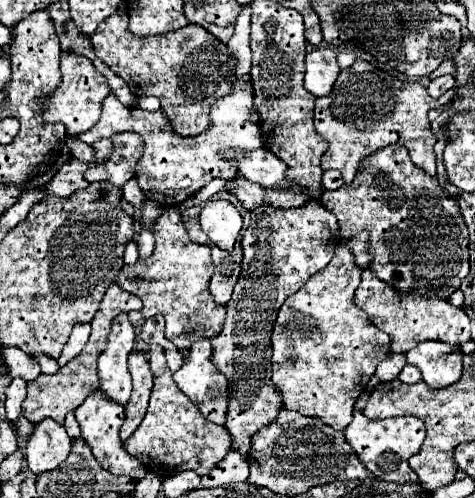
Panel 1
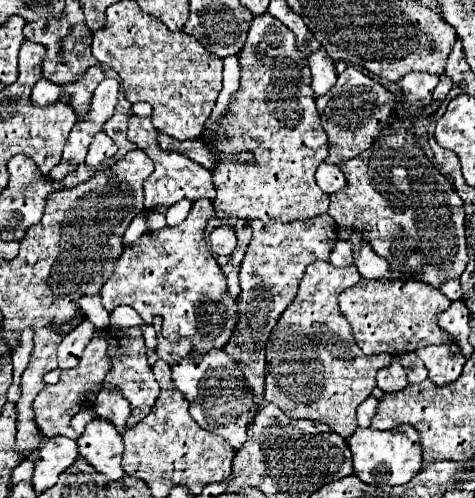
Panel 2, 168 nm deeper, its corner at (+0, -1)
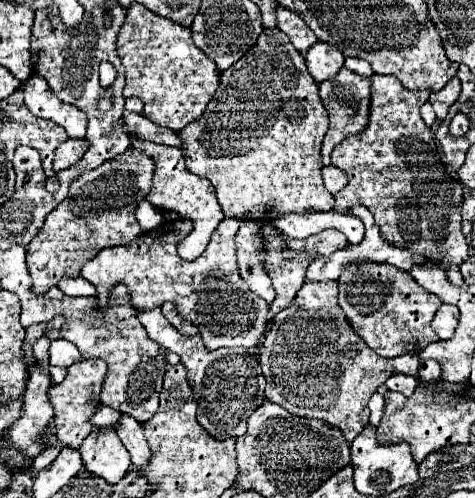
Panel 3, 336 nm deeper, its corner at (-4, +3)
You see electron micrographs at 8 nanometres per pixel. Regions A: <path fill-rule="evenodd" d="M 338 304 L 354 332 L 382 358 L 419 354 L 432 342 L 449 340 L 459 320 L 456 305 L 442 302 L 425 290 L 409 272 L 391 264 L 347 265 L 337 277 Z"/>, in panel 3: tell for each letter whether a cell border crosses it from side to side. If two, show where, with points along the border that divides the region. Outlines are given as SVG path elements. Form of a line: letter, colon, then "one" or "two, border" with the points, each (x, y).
A: two, border (442, 302), (435, 311), (430, 323), (439, 338)

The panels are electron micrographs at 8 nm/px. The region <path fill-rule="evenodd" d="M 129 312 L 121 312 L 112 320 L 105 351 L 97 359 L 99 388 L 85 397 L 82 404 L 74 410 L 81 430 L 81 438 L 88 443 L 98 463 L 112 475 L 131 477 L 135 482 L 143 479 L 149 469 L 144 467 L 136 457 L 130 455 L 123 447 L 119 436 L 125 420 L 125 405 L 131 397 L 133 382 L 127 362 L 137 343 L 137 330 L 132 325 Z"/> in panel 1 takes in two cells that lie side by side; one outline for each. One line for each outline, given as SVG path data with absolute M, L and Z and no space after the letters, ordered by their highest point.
M121 312L112 320L105 351L101 351L97 359L99 389L104 391L107 397L124 406L128 403L133 389L127 362L130 353L136 347L134 339L136 343L138 339L136 327L132 325L128 315L129 312Z
M98 388L84 398L82 404L74 410L74 413L80 426L81 438L88 443L95 459L98 460L103 469L106 469L112 475L131 477L135 482L146 476L149 469L146 469L143 463L140 463L136 457L130 455L124 449L123 441L119 436L126 417L124 405L113 401L106 396L104 391Z

